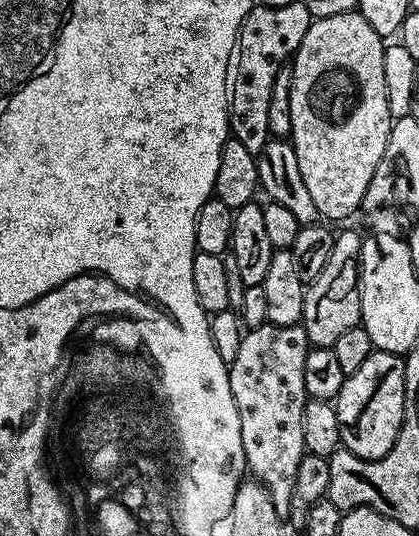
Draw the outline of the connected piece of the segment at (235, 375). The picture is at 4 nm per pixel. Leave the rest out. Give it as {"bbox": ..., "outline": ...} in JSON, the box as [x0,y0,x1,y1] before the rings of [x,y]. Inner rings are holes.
{"bbox":[229,323,309,518],"outline":[[[302,323],[293,326],[263,324],[244,331],[241,350],[229,365],[231,393],[241,418],[242,459],[252,477],[269,494],[280,518],[293,512],[293,482],[305,454],[301,422],[309,399],[305,390],[307,335]]]}

